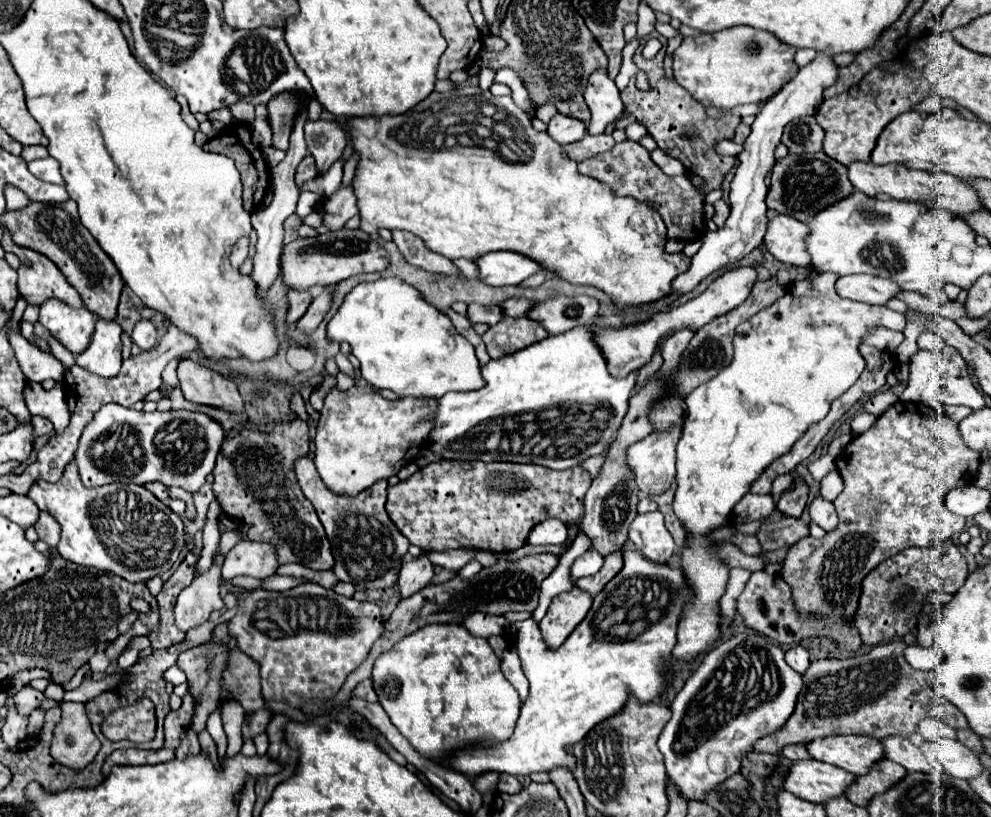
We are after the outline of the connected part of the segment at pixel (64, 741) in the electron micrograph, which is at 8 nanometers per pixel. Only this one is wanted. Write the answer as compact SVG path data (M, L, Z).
M60 703L62 721L54 729L52 757L72 769L82 769L94 761L100 741L92 733L84 703Z

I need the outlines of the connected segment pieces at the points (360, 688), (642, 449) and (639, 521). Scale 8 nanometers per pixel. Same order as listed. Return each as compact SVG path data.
M370 679L360 681L360 683L356 685L356 689L352 691L352 697L364 699L364 701L368 701L368 703L376 703L376 701L378 701L378 697L376 697L376 693L374 693L374 689L372 689L372 681L370 681Z
M672 429L666 433L650 433L646 439L640 439L636 443L632 443L632 447L628 447L628 455L626 455L626 463L632 469L634 481L638 483L638 491L646 493L646 495L660 495L664 493L676 475L676 443L680 439L680 429Z
M660 511L638 515L632 521L628 537L634 547L654 563L668 563L676 551L674 539L664 527L664 517Z

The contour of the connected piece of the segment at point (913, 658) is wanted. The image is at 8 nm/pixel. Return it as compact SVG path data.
M910 645L904 649L904 659L914 667L914 669L920 669L920 671L932 671L940 665L942 661L942 651L938 647L932 647L932 649L922 649L918 645Z

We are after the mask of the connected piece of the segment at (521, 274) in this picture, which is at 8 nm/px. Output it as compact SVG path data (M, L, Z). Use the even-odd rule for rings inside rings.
M512 251L484 253L480 259L474 261L474 265L478 267L478 279L492 287L520 285L524 279L528 279L536 271L544 271L546 277L552 277L552 273L548 273L536 261Z

